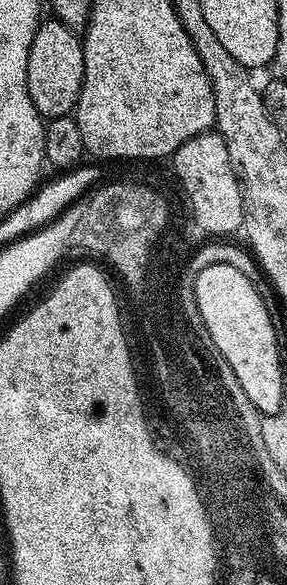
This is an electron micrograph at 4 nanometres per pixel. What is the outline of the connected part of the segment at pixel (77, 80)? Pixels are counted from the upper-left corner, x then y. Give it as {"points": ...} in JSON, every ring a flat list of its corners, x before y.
{"points":[[51,16,40,21,37,32,33,36,33,48,29,48,29,68,27,83,29,96,33,96,33,104,44,119,68,117,79,103,81,84,85,76,85,60,80,35,69,29,65,23]]}

